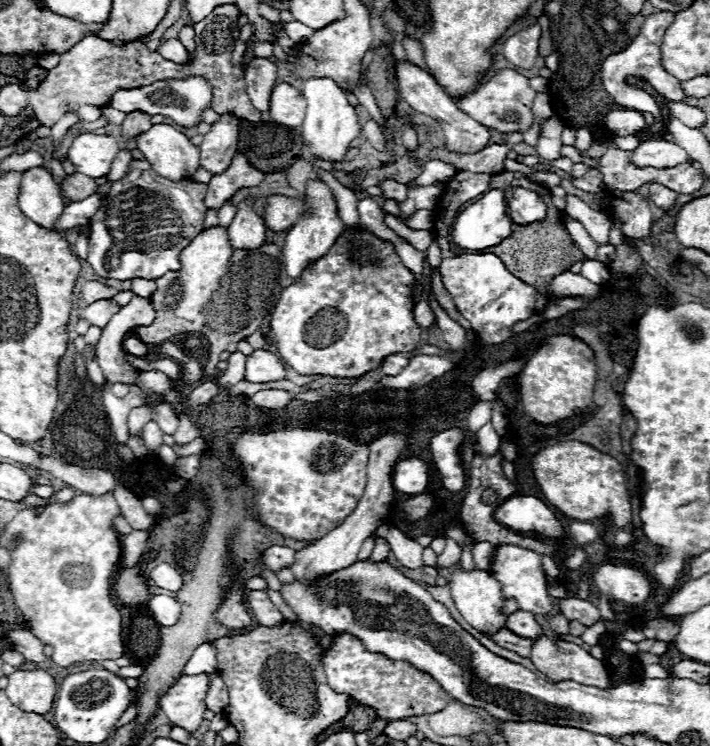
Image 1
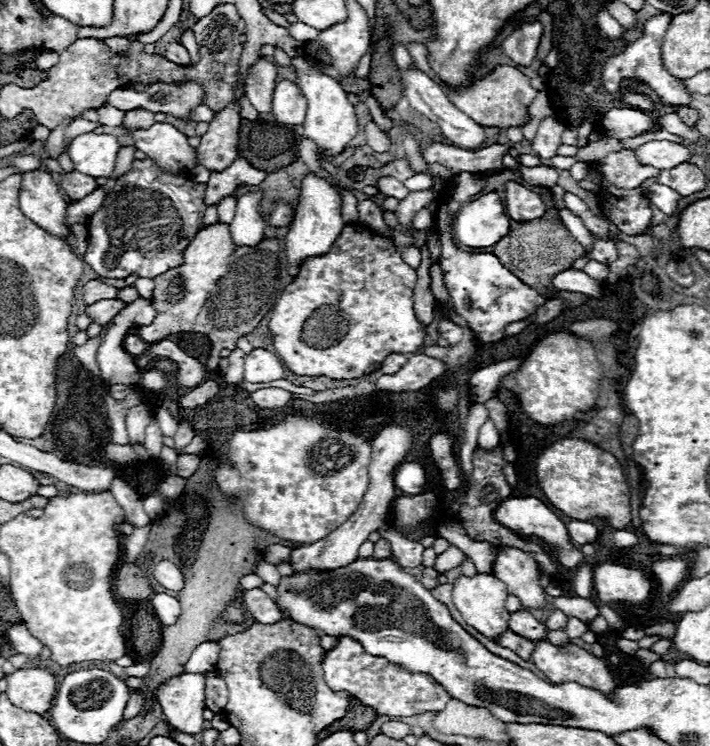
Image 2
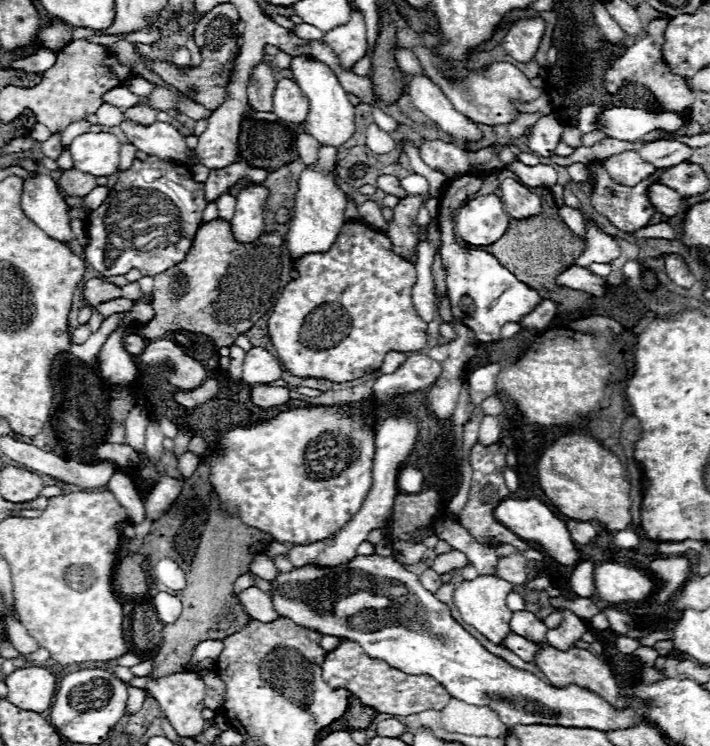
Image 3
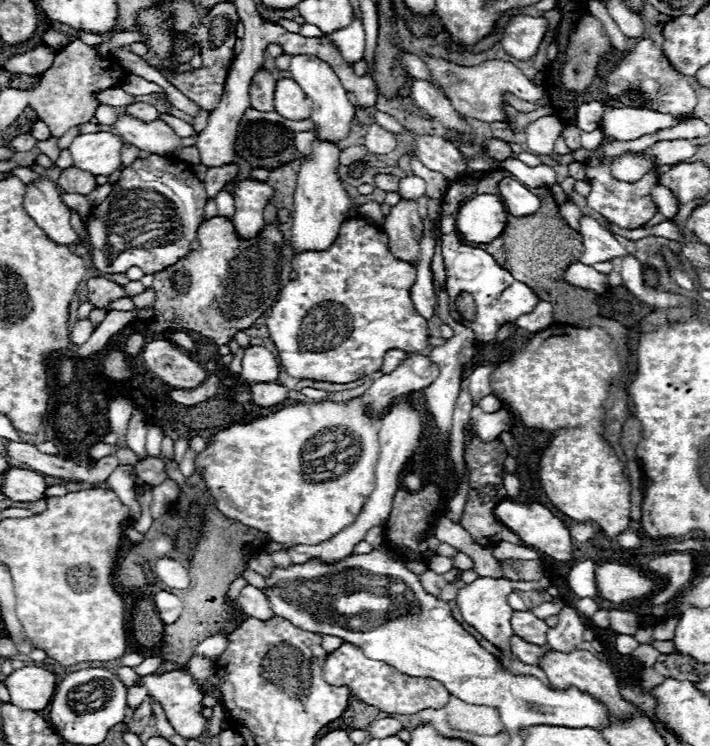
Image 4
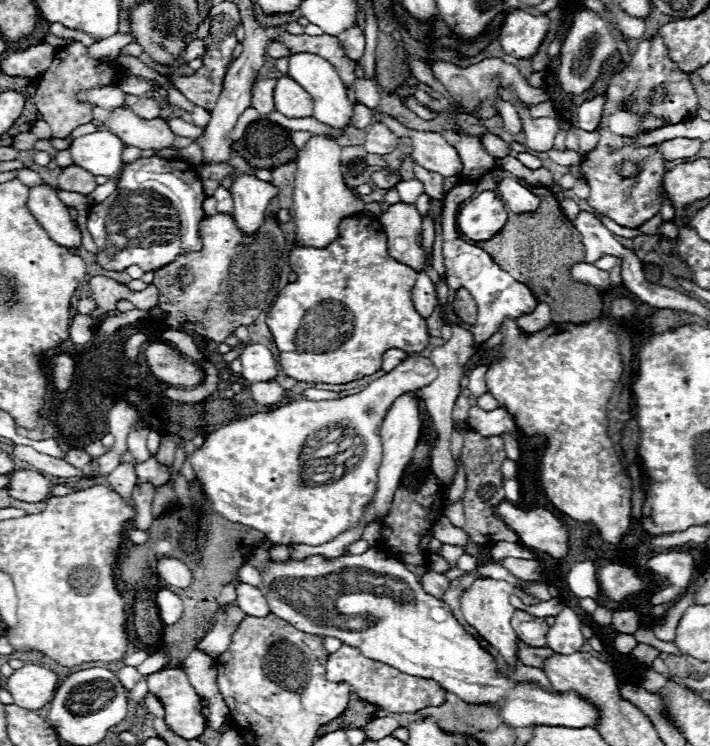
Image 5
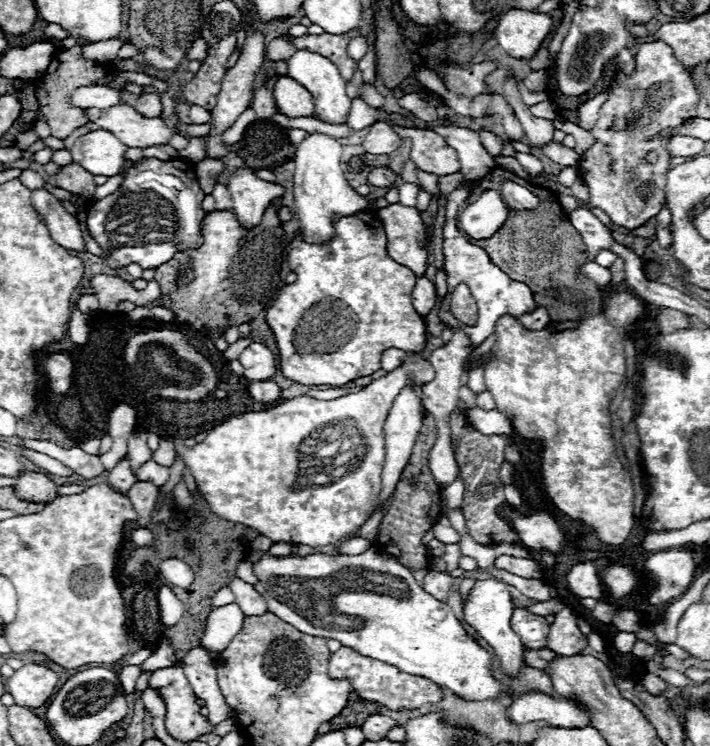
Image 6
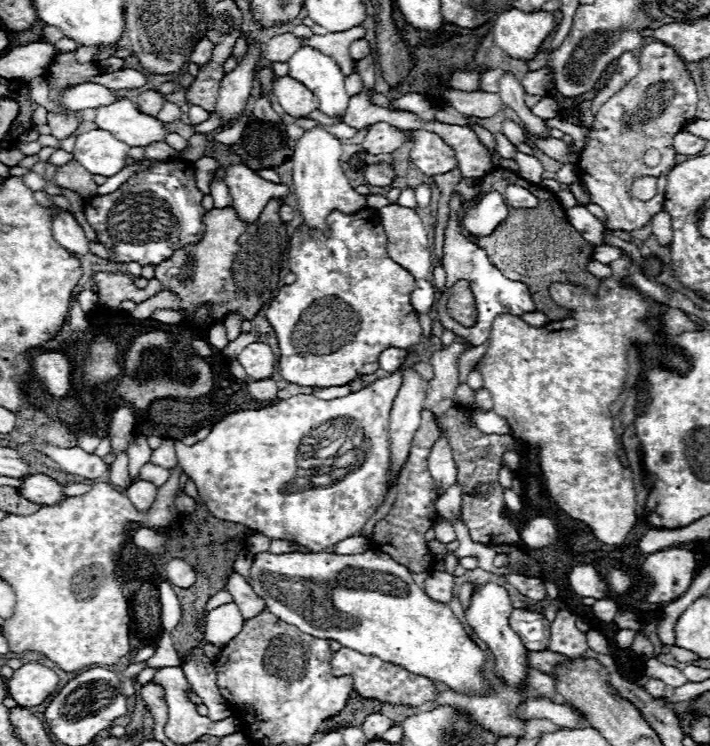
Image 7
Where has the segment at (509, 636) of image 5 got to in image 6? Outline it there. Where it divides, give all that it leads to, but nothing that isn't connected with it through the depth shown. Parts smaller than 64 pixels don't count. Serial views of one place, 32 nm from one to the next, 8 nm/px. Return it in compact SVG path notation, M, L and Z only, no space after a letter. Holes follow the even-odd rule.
M484 580L484 582L476 582L468 602L464 604L464 620L476 630L476 634L494 650L494 654L498 656L498 668L502 674L506 674L508 678L516 678L524 666L524 646L518 638L518 634L510 628L510 616L514 612L514 606L510 602L510 592L506 588L506 584L496 582L496 580Z

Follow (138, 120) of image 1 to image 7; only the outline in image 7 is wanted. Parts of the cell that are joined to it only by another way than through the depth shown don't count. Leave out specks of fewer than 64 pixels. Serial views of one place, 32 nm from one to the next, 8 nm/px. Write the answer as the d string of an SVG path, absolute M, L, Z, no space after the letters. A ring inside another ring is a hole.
M148 88L136 98L136 106L140 112L146 112L148 116L156 116L164 106L164 96L154 88Z

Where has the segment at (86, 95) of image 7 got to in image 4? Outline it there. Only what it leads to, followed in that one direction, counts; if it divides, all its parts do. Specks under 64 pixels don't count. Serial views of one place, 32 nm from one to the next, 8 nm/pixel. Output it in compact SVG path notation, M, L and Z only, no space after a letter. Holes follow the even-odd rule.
M114 86L114 88L106 88L106 90L100 90L100 92L94 92L96 94L96 100L100 106L112 106L112 108L126 108L132 100L130 94L126 94L122 88Z

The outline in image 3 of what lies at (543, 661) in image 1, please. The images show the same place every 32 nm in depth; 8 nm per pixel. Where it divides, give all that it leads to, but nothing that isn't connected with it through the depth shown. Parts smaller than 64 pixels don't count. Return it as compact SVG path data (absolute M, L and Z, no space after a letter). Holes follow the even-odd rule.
M542 646L542 652L536 656L536 666L546 674L546 678L550 680L550 684L554 684L556 688L564 688L564 686L568 686L568 684L576 684L576 686L580 686L580 688L586 688L586 690L590 690L590 692L594 692L594 694L598 694L598 696L602 696L610 706L614 706L616 710L624 710L628 704L620 698L620 688L618 688L618 684L616 684L616 678L614 678L614 674L612 674L612 670L610 670L610 666L604 662L604 660L600 660L600 658L596 658L592 652L588 652L588 650L580 650L580 648L570 648L570 650L566 650L566 652L562 652L562 650L556 650L556 648L552 648L552 646Z

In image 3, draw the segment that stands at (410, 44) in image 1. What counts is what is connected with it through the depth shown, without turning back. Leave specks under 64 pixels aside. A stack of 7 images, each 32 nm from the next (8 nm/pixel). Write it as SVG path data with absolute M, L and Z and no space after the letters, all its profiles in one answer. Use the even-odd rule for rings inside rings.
M416 48L414 54L426 68L426 74L432 78L432 82L436 82L440 86L440 90L448 96L448 100L454 104L454 108L474 122L482 122L488 126L510 124L518 116L518 110L510 104L512 98L522 100L522 102L532 102L542 94L540 88L534 88L530 84L530 80L516 66L512 66L508 62L492 62L492 64L476 68L476 70L460 70L460 78L450 80L450 78L442 76L442 72L448 68L448 64L444 60L434 58L426 48Z

